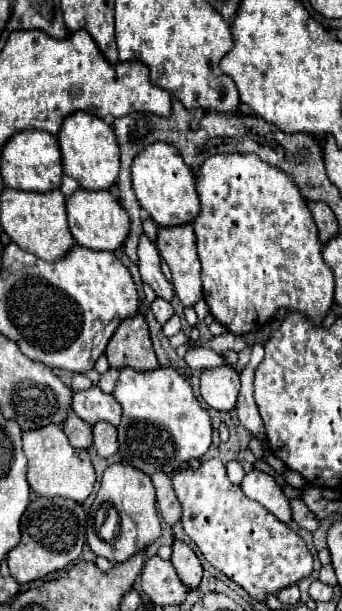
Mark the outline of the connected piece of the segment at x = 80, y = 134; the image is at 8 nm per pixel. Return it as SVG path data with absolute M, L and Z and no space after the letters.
M77 111L63 121L63 127L57 135L61 155L63 155L63 171L73 177L83 189L109 189L119 175L119 143L115 131L103 119L89 115L85 111Z

